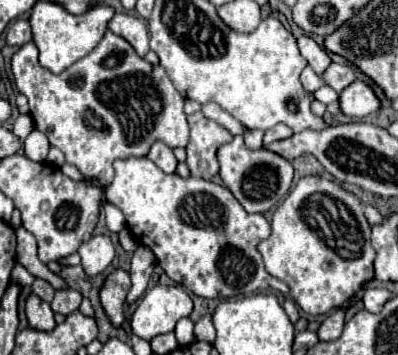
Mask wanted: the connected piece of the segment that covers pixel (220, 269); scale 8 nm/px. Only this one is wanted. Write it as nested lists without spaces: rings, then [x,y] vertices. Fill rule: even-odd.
[[[146,157],[116,159],[114,171],[114,181],[104,189],[106,201],[124,213],[132,235],[152,249],[172,281],[204,299],[230,299],[266,289],[288,295],[288,285],[268,275],[256,249],[270,235],[270,223],[264,215],[246,213],[226,187],[206,179],[168,175]]]

